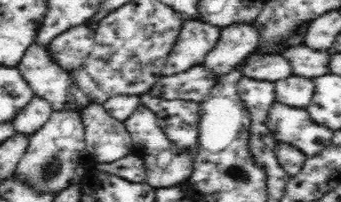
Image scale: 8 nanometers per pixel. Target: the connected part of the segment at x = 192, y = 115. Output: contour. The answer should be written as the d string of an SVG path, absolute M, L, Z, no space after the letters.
M149 92L140 96L140 103L157 116L159 128L177 149L198 152L199 103L155 98Z

